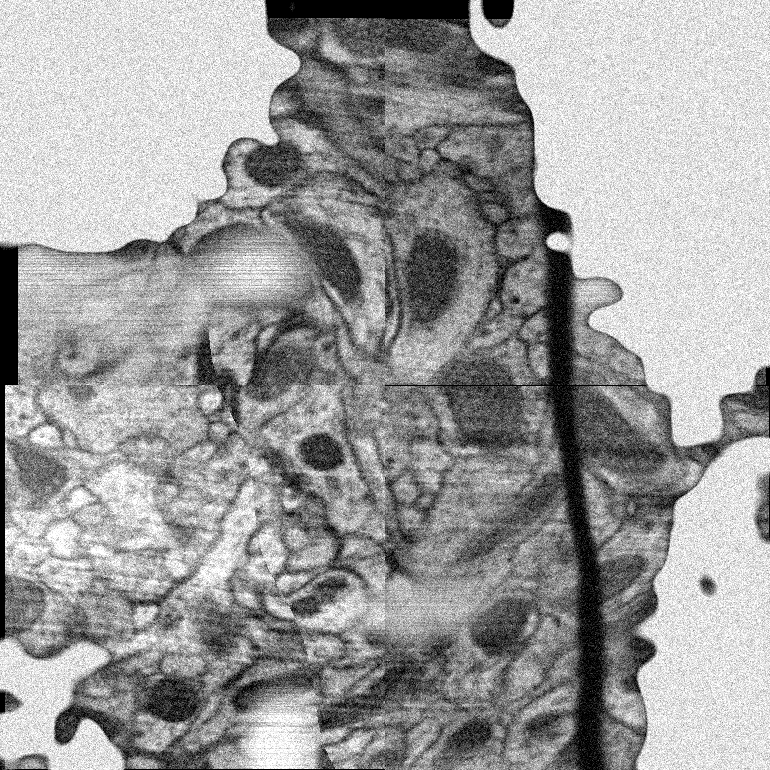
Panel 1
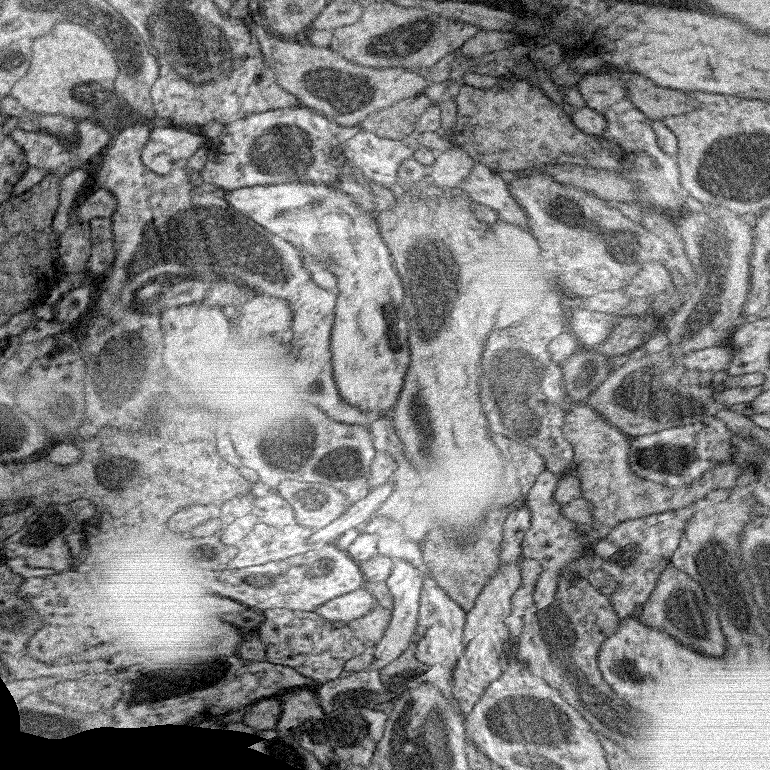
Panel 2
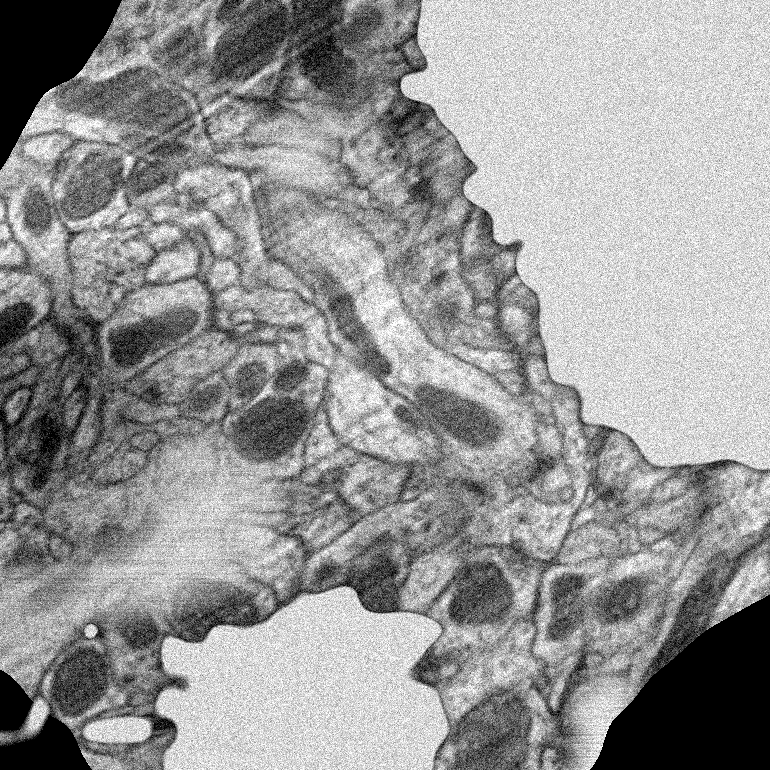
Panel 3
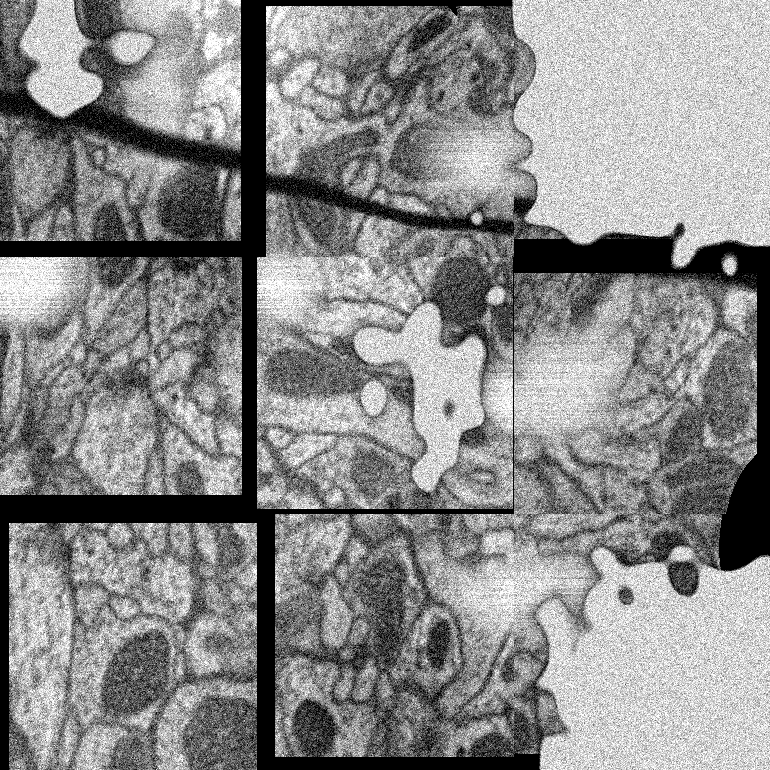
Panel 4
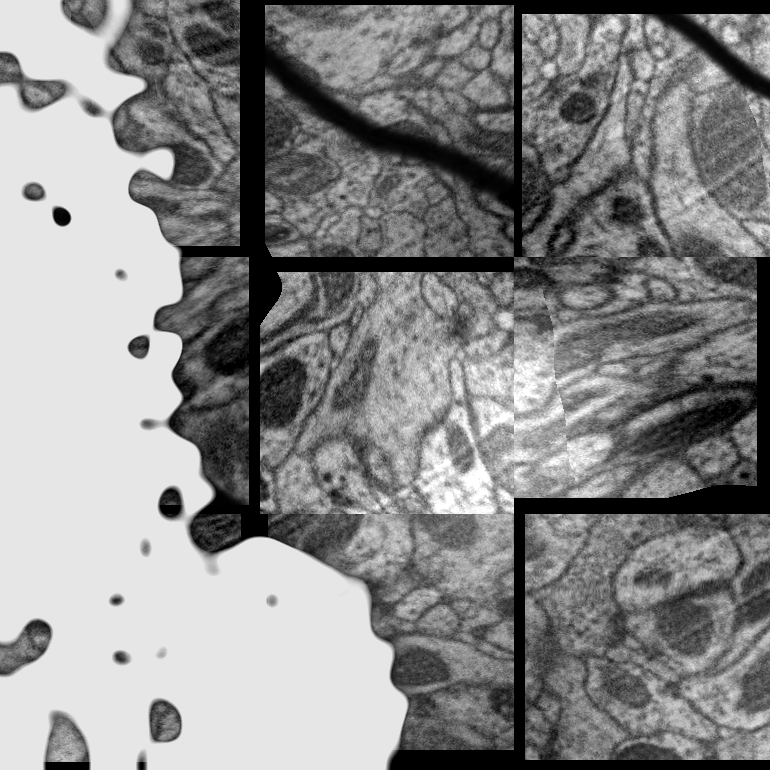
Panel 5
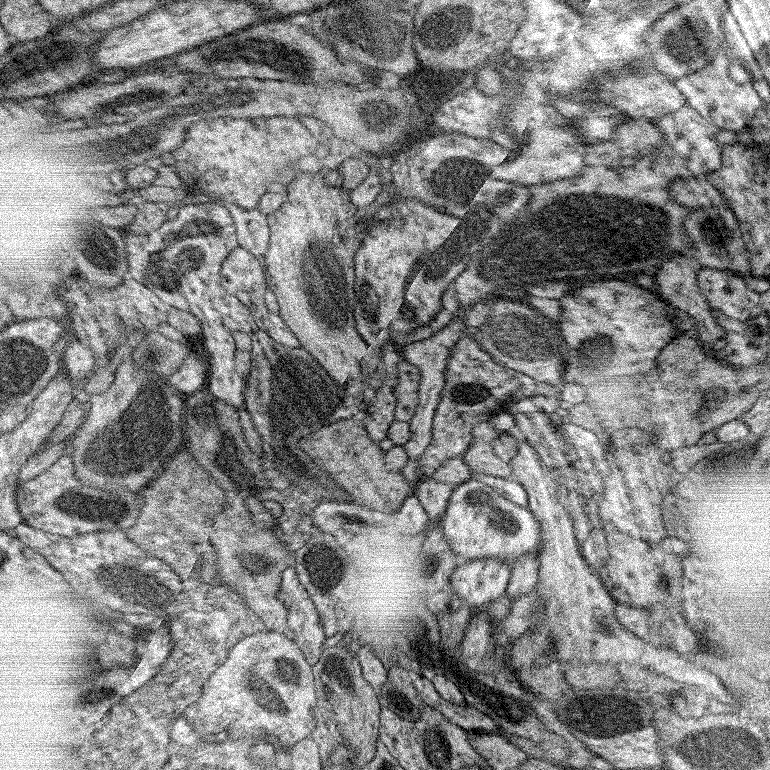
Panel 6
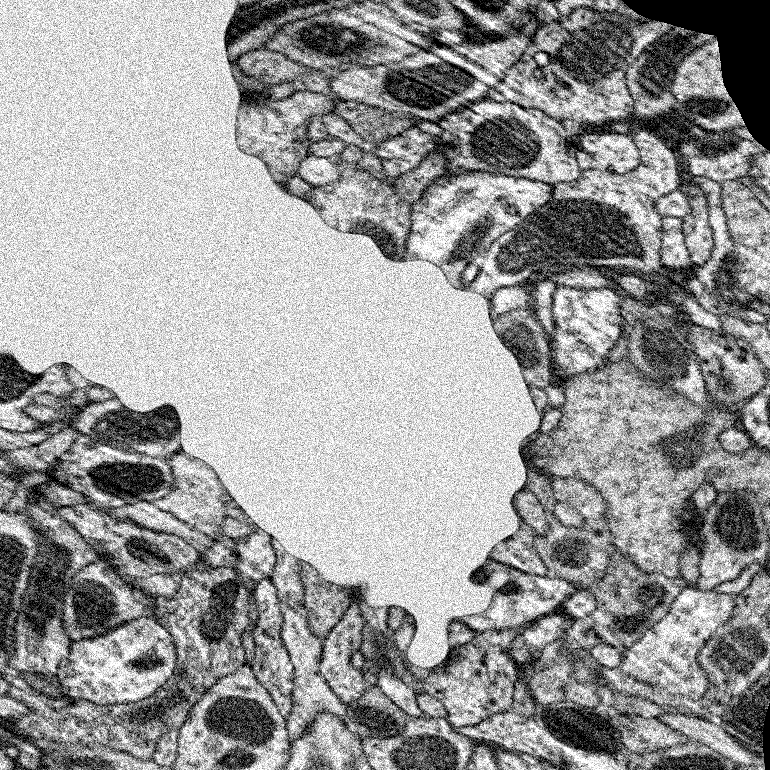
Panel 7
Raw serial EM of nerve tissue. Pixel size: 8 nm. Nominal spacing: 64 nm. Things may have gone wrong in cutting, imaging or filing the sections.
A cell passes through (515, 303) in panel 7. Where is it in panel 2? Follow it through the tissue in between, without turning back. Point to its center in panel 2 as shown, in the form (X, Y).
(262, 316)

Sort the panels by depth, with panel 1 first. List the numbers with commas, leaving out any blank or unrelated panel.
1, 6, 5, 7, 2, 4, 3

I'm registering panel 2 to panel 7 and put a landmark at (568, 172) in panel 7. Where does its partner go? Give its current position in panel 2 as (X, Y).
(216, 174)

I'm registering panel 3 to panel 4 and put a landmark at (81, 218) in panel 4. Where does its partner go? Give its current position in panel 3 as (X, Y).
(580, 646)

